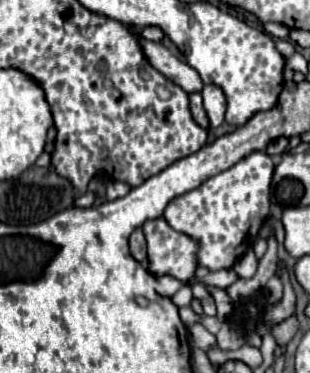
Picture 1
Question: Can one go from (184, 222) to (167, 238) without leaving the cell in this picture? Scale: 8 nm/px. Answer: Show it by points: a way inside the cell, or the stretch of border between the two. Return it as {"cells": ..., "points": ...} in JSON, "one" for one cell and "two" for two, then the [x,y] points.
{"cells":"two","points":[[162,217],[176,232],[182,232],[182,234],[186,234],[186,236],[197,242],[198,251],[195,255],[197,267]]}

